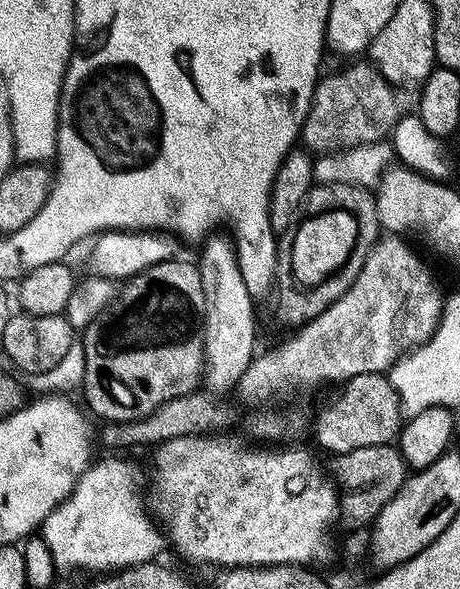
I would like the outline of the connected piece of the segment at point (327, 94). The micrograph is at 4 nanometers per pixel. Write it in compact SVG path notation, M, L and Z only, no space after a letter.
M363 62L350 66L345 72L325 74L317 80L315 93L312 95L311 109L304 119L300 138L307 150L314 153L330 153L340 146L353 147L385 140L393 132L402 113L398 107L397 90L393 84L381 77L380 72L372 64Z

